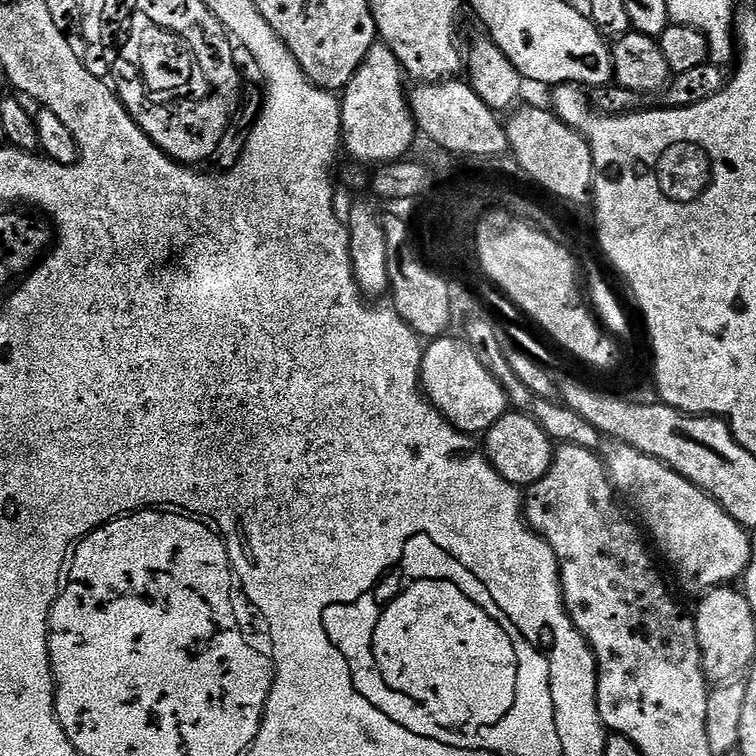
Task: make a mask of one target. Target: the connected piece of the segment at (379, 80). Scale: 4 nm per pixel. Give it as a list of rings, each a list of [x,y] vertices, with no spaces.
[[[377,42],[343,89],[340,102],[342,144],[354,159],[371,166],[383,166],[399,162],[411,153],[408,151],[418,137],[418,129],[406,88],[404,92],[404,80],[406,73],[398,58],[385,44]]]

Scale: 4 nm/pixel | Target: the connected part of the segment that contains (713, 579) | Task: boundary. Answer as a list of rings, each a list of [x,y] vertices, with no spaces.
[[[616,442],[611,446],[612,449],[611,447],[607,449],[609,452],[608,456],[606,455],[606,467],[612,485],[629,505],[632,503],[636,507],[635,515],[642,521],[647,535],[651,537],[654,544],[656,539],[655,547],[658,552],[660,547],[661,554],[672,563],[677,578],[690,591],[700,592],[699,594],[707,594],[713,588],[722,588],[739,581],[754,560],[752,544],[748,541],[749,533],[746,529],[737,520],[730,518],[730,514],[726,514],[726,510],[722,510],[720,503],[713,500],[707,492],[703,492],[698,486],[679,476],[673,468],[667,468],[661,460],[642,454],[631,448],[629,444]]]

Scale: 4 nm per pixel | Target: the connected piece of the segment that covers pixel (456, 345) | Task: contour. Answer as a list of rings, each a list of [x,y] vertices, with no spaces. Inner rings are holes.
[[[452,335],[437,336],[425,347],[420,367],[420,387],[428,401],[459,432],[483,434],[509,411],[508,395],[502,386],[498,386],[498,378],[494,378],[494,374],[478,362],[478,354],[474,354],[467,339],[460,337],[459,340]]]

